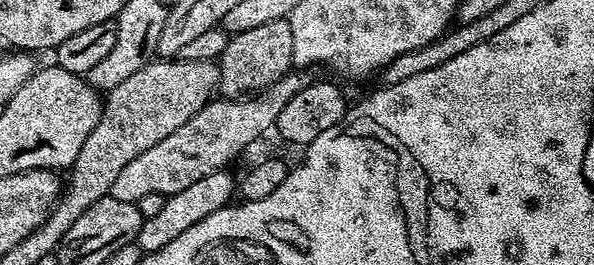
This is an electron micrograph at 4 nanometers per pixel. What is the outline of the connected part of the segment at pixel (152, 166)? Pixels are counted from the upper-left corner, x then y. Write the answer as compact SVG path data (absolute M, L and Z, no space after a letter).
M291 70L265 92L245 98L211 98L196 114L192 114L192 118L188 118L188 122L184 122L184 126L156 142L156 146L144 150L140 158L132 158L132 162L120 170L116 182L112 182L110 195L120 198L120 202L137 204L144 194L171 196L207 174L223 171L243 155L248 142L265 137L266 131L277 125L280 110L284 110L290 99L310 83L312 76L309 71Z

